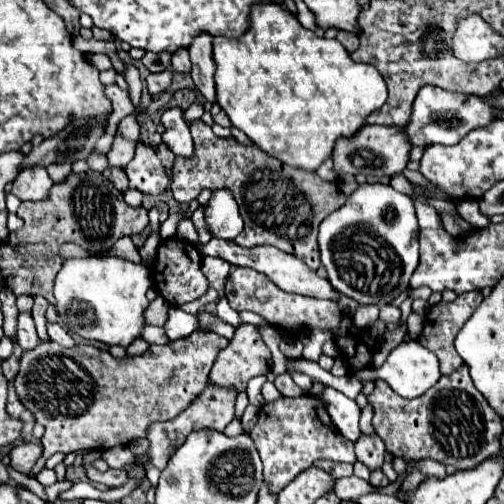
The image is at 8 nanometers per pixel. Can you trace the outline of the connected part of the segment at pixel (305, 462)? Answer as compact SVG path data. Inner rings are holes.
M280 397L274 403L262 405L258 421L250 429L250 433L254 439L254 447L258 447L260 459L264 463L264 483L268 483L274 495L280 493L300 471L312 467L314 459L332 459L344 463L356 461L354 443L340 435L318 397ZM310 399L314 399L318 407L308 407Z

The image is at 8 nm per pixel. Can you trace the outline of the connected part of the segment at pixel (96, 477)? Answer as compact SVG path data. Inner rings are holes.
M93 451L84 457L82 463L86 471L86 477L88 477L90 481L94 481L94 483L102 483L102 485L106 485L106 487L110 487L110 489L114 489L114 487L120 487L120 485L124 485L124 483L128 481L128 475L126 475L126 471L108 469L106 473L100 473L100 471L96 471L96 469L94 469L92 462Z

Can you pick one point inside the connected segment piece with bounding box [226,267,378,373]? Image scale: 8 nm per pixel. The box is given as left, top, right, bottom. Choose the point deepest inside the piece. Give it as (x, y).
(247, 290)

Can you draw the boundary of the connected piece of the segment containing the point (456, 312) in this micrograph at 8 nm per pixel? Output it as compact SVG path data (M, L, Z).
M468 291L468 293L462 293L458 295L452 303L446 303L446 301L440 301L436 305L430 307L428 315L426 315L426 323L424 323L424 331L422 335L418 337L418 343L422 347L426 347L428 351L432 351L438 361L440 361L440 373L442 375L450 375L452 371L456 371L464 361L462 357L456 353L454 349L454 337L458 335L458 331L462 329L462 325L470 319L470 315L474 313L474 309L484 301L484 295L480 291Z

